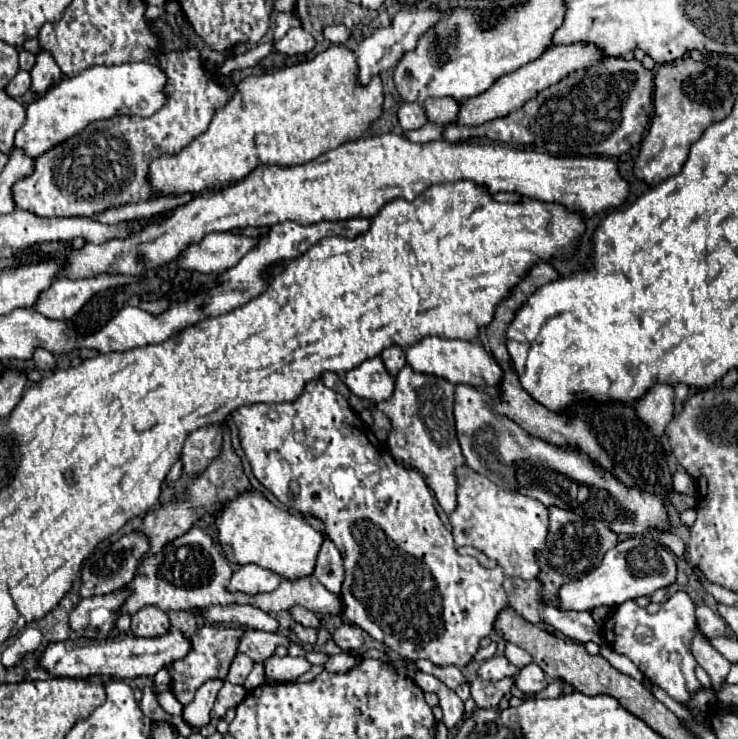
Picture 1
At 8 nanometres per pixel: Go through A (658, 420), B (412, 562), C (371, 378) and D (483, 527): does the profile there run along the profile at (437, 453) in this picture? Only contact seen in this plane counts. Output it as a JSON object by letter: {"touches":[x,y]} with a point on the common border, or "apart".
{"A":"apart","B":{"touches":[423,480]},"C":{"touches":[390,393]},"D":{"touches":[457,489]}}

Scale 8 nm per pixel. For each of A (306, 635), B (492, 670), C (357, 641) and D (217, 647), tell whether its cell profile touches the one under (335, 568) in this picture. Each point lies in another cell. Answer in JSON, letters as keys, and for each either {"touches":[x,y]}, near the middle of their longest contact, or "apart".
{"A":"apart","B":"apart","C":"apart","D":"apart"}

